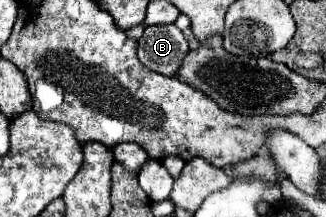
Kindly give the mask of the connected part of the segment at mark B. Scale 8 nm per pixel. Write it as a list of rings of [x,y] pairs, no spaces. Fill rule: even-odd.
[[[148,25],[138,39],[138,59],[144,67],[176,77],[176,71],[188,51],[182,31],[172,25]]]

